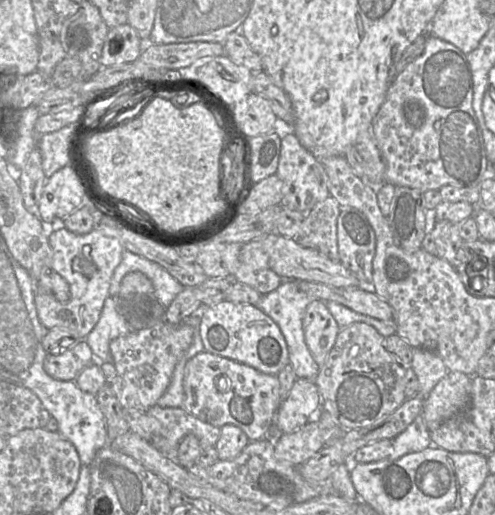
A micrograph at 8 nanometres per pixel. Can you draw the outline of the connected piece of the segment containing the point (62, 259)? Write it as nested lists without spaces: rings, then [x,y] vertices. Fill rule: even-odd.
[[[66,228],[50,229],[49,244],[52,250],[52,267],[67,280],[71,297],[67,302],[58,301],[53,294],[37,291],[35,305],[41,324],[48,330],[66,328],[84,339],[100,318],[114,271],[122,260],[123,247],[113,237],[94,229],[87,234],[75,234]]]

